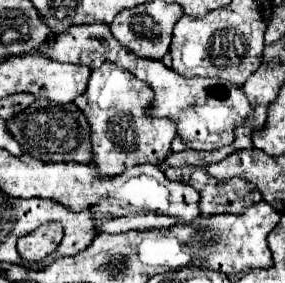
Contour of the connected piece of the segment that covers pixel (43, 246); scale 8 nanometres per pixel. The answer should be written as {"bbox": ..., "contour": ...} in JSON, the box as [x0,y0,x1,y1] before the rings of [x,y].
{"bbox":[17,224,63,262],"contour":[[[47,224],[37,228],[31,236],[23,236],[23,240],[19,240],[17,244],[21,258],[27,262],[43,260],[45,256],[55,252],[55,248],[59,246],[59,242],[55,240],[61,238],[61,232],[63,232],[61,224]]]}

